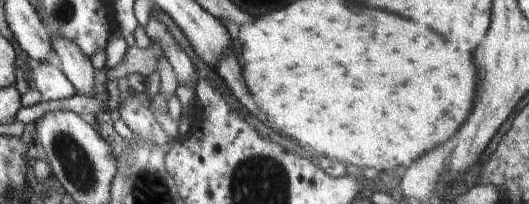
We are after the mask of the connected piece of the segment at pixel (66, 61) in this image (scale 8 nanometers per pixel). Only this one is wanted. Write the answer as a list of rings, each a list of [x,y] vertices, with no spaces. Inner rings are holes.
[[[52,36],[51,44],[53,44],[55,54],[59,56],[63,74],[71,81],[76,93],[85,96],[94,95],[96,93],[95,76],[91,59],[85,56],[75,44],[71,44],[69,40],[61,36]]]

